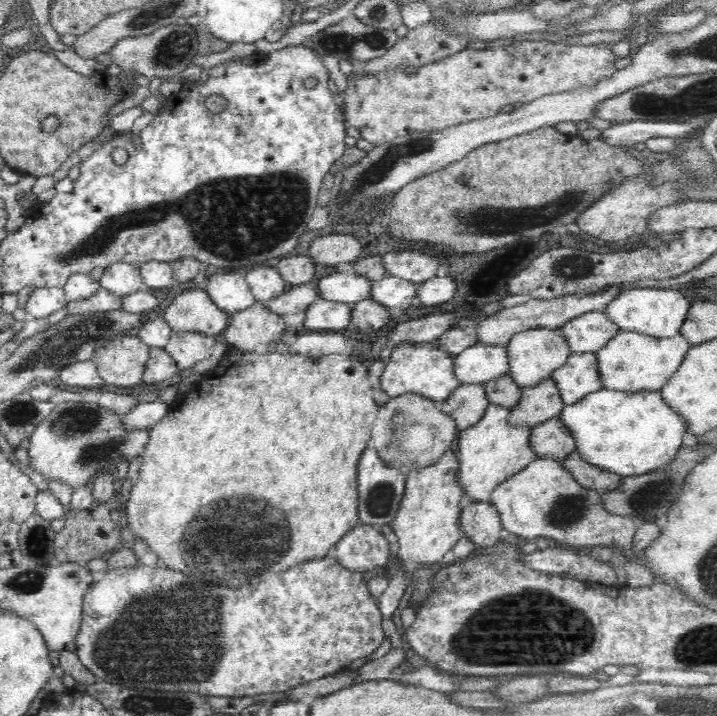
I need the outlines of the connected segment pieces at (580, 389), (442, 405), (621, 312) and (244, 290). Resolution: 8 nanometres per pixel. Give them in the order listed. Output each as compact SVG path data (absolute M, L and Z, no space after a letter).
M595 352L572 353L567 363L552 372L550 378L557 384L562 400L568 406L578 403L579 400L584 399L592 392L599 391L603 388L598 357Z
M485 383L461 384L446 400L439 401L437 406L456 421L459 430L474 426L490 406Z
M647 286L620 293L620 296L610 301L603 311L619 325L620 331L635 331L655 338L669 338L680 334L691 304L692 302L682 297L678 290L662 290Z
M245 272L214 274L206 280L206 283L209 298L226 313L244 310L257 302L245 280Z

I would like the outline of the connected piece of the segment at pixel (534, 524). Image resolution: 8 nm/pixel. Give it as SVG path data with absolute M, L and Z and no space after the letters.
M554 457L534 459L524 470L499 484L489 496L489 501L498 509L501 524L511 536L516 535L523 540L544 537L551 543L570 548L606 546L619 549L630 564L643 566L643 550L638 555L632 553L639 522L622 513L608 511L601 493L580 486L570 471Z

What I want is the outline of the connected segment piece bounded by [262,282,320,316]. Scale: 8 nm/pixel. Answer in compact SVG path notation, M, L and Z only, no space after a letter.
M312 282L302 284L302 286L292 286L291 290L284 292L280 297L262 304L272 312L280 315L287 315L305 311L308 307L320 298L320 290L316 292Z

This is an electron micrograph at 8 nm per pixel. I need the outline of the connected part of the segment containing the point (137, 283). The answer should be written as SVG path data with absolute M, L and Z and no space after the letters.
M118 261L117 264L108 266L99 284L120 297L145 289L139 267L126 261Z

